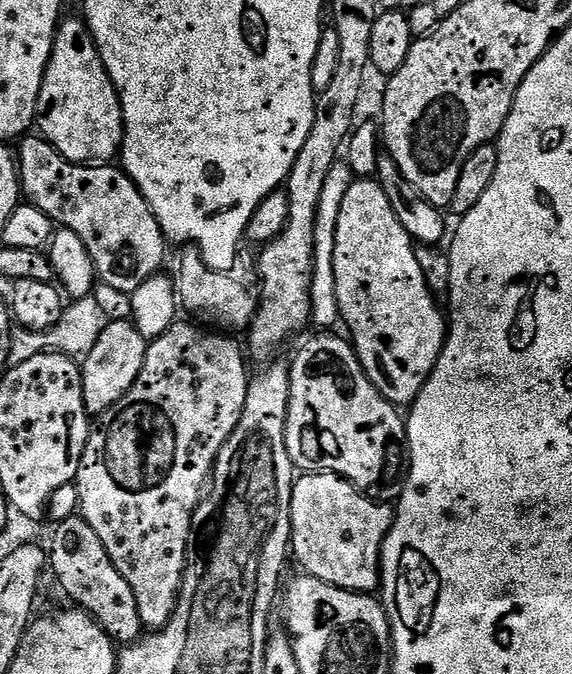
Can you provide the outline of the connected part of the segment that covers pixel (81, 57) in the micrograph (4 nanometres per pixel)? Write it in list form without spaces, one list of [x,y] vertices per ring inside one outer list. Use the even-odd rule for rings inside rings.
[[[65,19],[56,29],[52,57],[38,94],[36,123],[43,136],[76,164],[108,162],[124,143],[124,115],[117,92],[106,66],[96,49],[83,19]]]

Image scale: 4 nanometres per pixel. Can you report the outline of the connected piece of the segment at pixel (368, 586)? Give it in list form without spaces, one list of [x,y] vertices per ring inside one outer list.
[[[329,472],[301,475],[292,485],[290,552],[307,575],[347,592],[372,594],[380,586],[380,552],[392,528],[394,508],[364,496],[355,484]]]

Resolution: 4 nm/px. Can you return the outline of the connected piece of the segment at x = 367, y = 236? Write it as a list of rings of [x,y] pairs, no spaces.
[[[375,178],[353,179],[346,190],[346,198],[342,198],[338,230],[334,234],[334,286],[343,327],[348,327],[347,335],[364,373],[391,404],[411,406],[436,369],[444,349],[446,316],[440,313],[437,297],[428,289],[410,234],[406,234],[402,222],[398,222],[398,214],[394,214],[386,190],[382,190]]]

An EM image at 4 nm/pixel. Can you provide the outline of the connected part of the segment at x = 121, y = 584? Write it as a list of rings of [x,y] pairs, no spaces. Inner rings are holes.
[[[79,515],[55,525],[53,531],[50,546],[48,545],[48,562],[61,588],[117,645],[127,646],[141,639],[144,627],[141,615],[138,614],[134,592],[108,558],[98,534]]]

